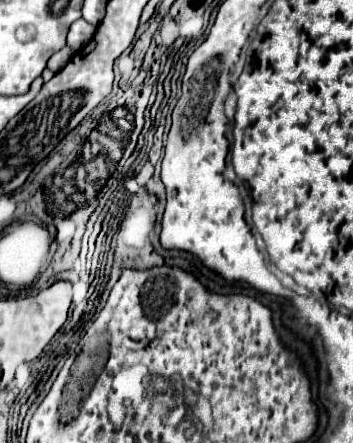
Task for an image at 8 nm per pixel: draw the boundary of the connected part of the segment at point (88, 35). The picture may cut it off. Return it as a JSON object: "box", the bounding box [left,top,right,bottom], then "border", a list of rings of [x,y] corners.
{"box":[67,19,92,52],"border":[[[84,19],[74,21],[67,33],[67,45],[75,52],[80,51],[90,39],[92,39],[92,25],[86,23]]]}

